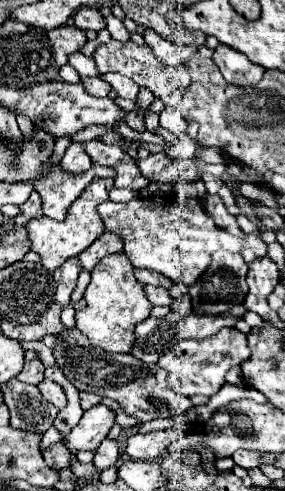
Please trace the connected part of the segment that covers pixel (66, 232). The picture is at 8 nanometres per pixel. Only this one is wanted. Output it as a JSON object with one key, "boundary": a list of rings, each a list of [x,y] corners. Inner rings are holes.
{"boundary":[[[96,178],[92,180],[86,190],[74,200],[72,208],[68,208],[68,216],[62,222],[56,222],[48,216],[40,216],[40,218],[32,218],[26,228],[28,228],[28,238],[32,242],[32,250],[40,254],[42,266],[48,270],[58,268],[60,264],[64,264],[70,256],[78,256],[80,252],[84,252],[98,236],[104,234],[104,224],[96,212],[98,204],[108,200],[108,192],[112,190],[114,180],[112,178]]]}

